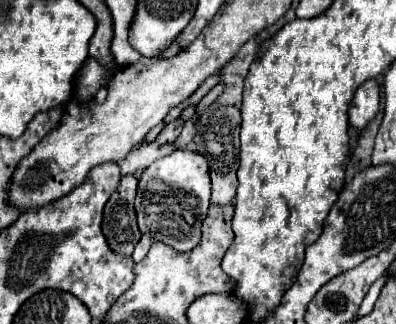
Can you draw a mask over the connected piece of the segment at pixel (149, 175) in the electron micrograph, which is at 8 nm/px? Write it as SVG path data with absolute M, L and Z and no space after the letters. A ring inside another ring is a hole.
M174 150L144 170L136 194L136 216L142 234L164 242L178 252L188 252L200 242L200 226L210 206L210 174L202 154Z

